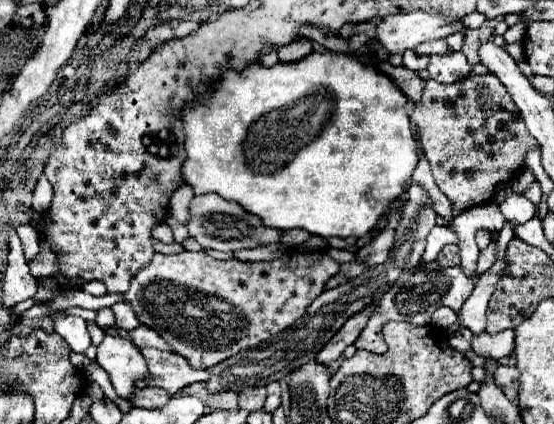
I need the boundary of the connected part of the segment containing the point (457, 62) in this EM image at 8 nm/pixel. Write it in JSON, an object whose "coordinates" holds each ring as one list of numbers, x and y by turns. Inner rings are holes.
{"coordinates":[[447,51,441,55,431,55,429,57,429,75,431,79,439,83,455,83,461,81,463,77,471,75,471,65,467,63,465,55,461,51]]}

